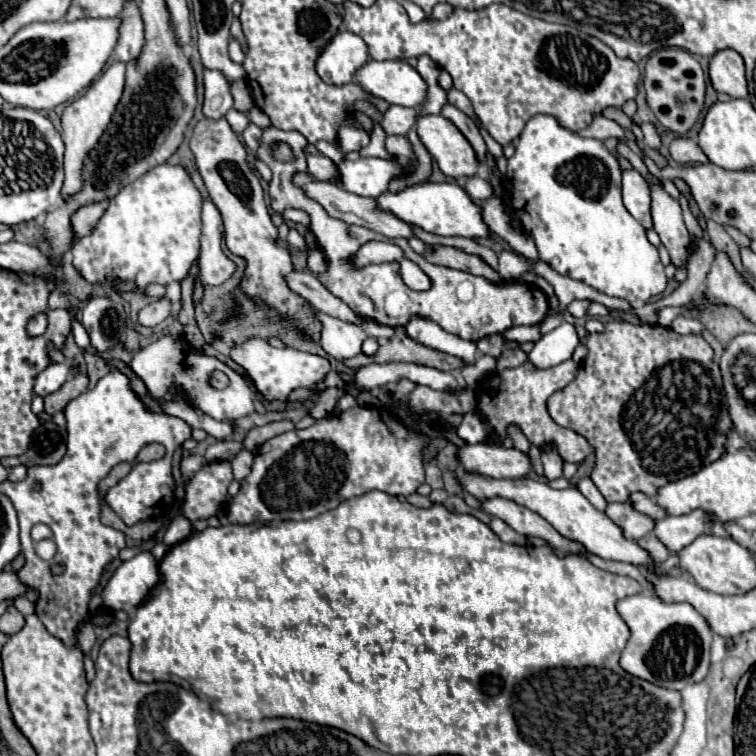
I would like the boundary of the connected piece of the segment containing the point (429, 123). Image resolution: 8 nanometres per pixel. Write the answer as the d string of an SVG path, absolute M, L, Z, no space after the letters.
M440 114L418 116L416 132L446 176L460 178L476 174L478 170L476 154L468 140L462 136L462 132L450 120L446 120Z

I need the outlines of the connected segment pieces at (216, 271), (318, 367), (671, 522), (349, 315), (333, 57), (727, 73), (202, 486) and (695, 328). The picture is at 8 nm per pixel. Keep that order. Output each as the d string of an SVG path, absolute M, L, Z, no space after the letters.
M210 200L202 206L202 224L196 280L202 286L218 286L232 278L236 264L222 252L222 216Z
M252 338L246 344L232 348L230 356L234 362L238 362L246 370L246 374L254 382L256 390L264 396L264 400L268 400L268 402L282 400L282 402L286 402L288 408L302 408L304 406L304 402L290 402L288 400L292 390L296 390L296 388L312 390L330 372L330 362L326 358L310 354L310 352L300 352L294 348L274 348L268 342L264 342L262 338Z
M694 510L684 516L666 516L664 520L658 520L652 528L652 534L670 552L680 552L696 536L706 532L712 532L712 516L702 510Z
M292 270L288 276L286 276L286 284L292 292L300 294L306 302L310 302L314 308L326 312L328 316L334 316L334 318L340 318L344 322L362 322L362 318L358 318L350 308L348 304L344 304L338 296L332 296L322 284L320 280L314 276L314 274L306 274L306 272L296 272Z
M340 30L326 50L320 52L316 70L326 84L344 86L354 82L356 70L368 62L368 46L360 36Z
M720 50L712 56L710 80L716 92L726 92L732 98L748 98L744 60L734 50Z
M212 462L202 466L186 484L186 498L182 512L194 522L218 514L228 500L228 484L232 482L230 462Z
M678 316L670 328L676 330L678 334L702 334L704 330L704 326L696 318L686 318L686 316Z

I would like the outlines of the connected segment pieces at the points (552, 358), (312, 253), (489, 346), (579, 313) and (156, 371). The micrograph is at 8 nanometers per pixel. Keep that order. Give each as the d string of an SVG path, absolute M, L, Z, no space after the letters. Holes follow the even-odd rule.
M562 322L558 328L534 342L534 348L528 352L528 362L534 368L552 368L556 364L570 360L578 344L580 340L574 326Z
M318 248L308 250L308 268L310 268L314 274L320 274L320 272L324 272L324 270L326 270L324 254L322 254Z
M494 334L494 336L488 336L488 338L480 340L480 342L478 342L478 350L480 350L482 354L488 354L488 356L498 358L498 356L502 354L502 350L504 350L502 336L500 336L500 334Z
M575 300L567 306L567 310L574 317L581 318L586 314L590 304L591 301L589 300Z
M160 336L158 340L150 342L146 348L142 348L130 362L132 370L144 380L148 392L154 398L162 398L170 386L176 386L182 390L184 398L198 406L202 412L206 412L208 416L216 418L216 420L238 420L242 416L248 416L254 412L256 404L254 404L254 394L250 390L250 386L246 384L246 380L236 374L234 370L230 370L226 364L222 364L220 360L212 358L212 356L204 356L198 354L194 348L190 348L184 340L180 338L172 338L172 336ZM214 370L220 370L228 376L228 386L224 390L216 390L210 384L210 374Z

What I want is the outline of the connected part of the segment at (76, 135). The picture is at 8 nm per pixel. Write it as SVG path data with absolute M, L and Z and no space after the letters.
M114 62L108 66L106 72L102 72L100 78L90 84L90 88L74 102L70 102L64 112L62 112L62 132L64 132L64 144L66 144L66 154L64 154L64 170L66 170L66 180L62 186L62 196L68 198L76 192L82 190L82 166L88 156L88 152L98 144L100 136L104 134L106 126L110 124L112 112L116 104L120 102L122 90L124 90L124 62Z

